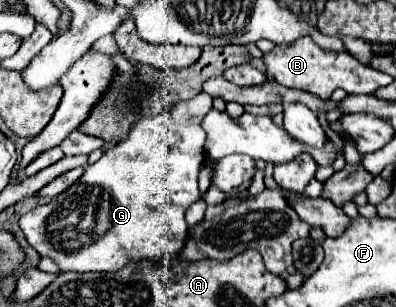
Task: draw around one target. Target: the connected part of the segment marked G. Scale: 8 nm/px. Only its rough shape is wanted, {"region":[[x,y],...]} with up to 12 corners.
{"region":[[197,94],[19,218],[61,272],[169,266],[205,162]]}

